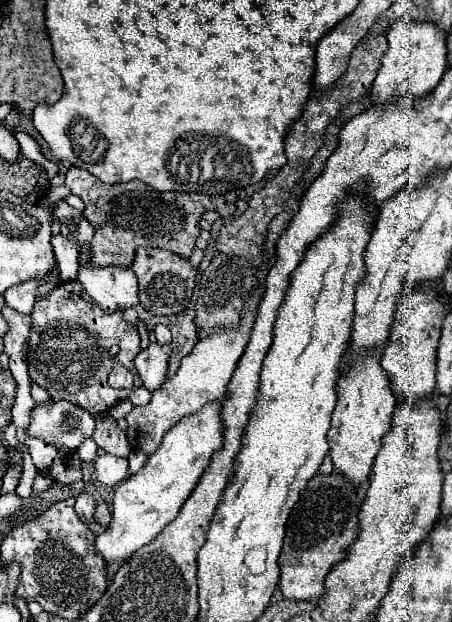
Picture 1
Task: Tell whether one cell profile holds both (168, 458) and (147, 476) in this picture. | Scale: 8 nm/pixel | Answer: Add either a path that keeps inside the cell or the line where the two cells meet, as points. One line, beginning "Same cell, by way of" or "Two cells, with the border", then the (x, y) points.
Same cell, by way of (166, 476)

